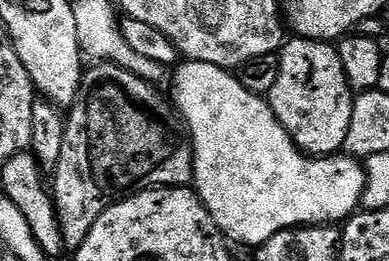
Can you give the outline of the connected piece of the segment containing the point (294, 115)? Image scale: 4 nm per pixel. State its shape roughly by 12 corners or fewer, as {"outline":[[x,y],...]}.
{"outline":[[294,36],[268,101],[303,154],[337,155],[356,97],[338,46]]}

